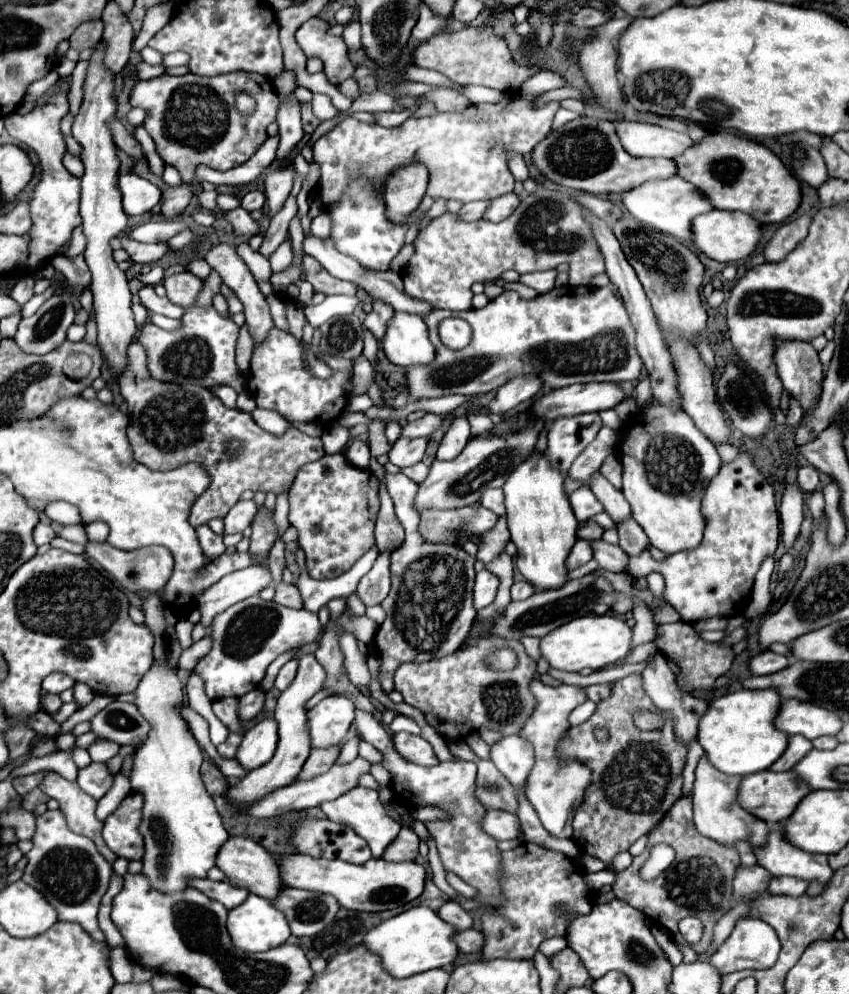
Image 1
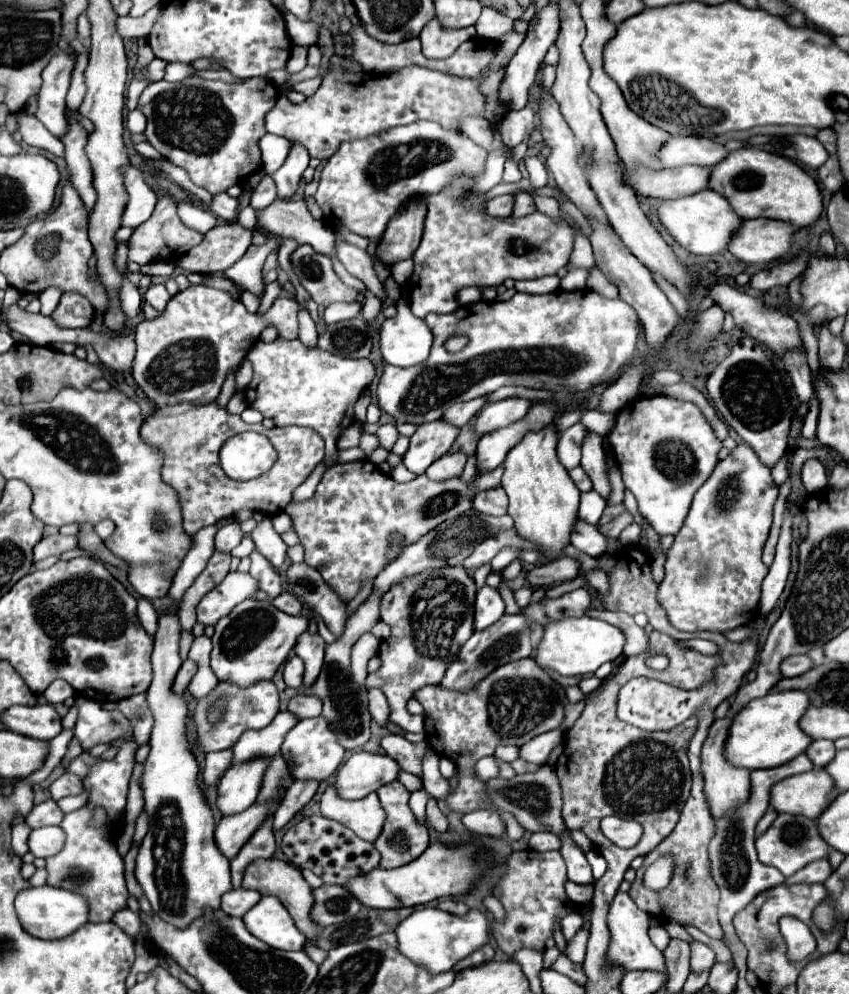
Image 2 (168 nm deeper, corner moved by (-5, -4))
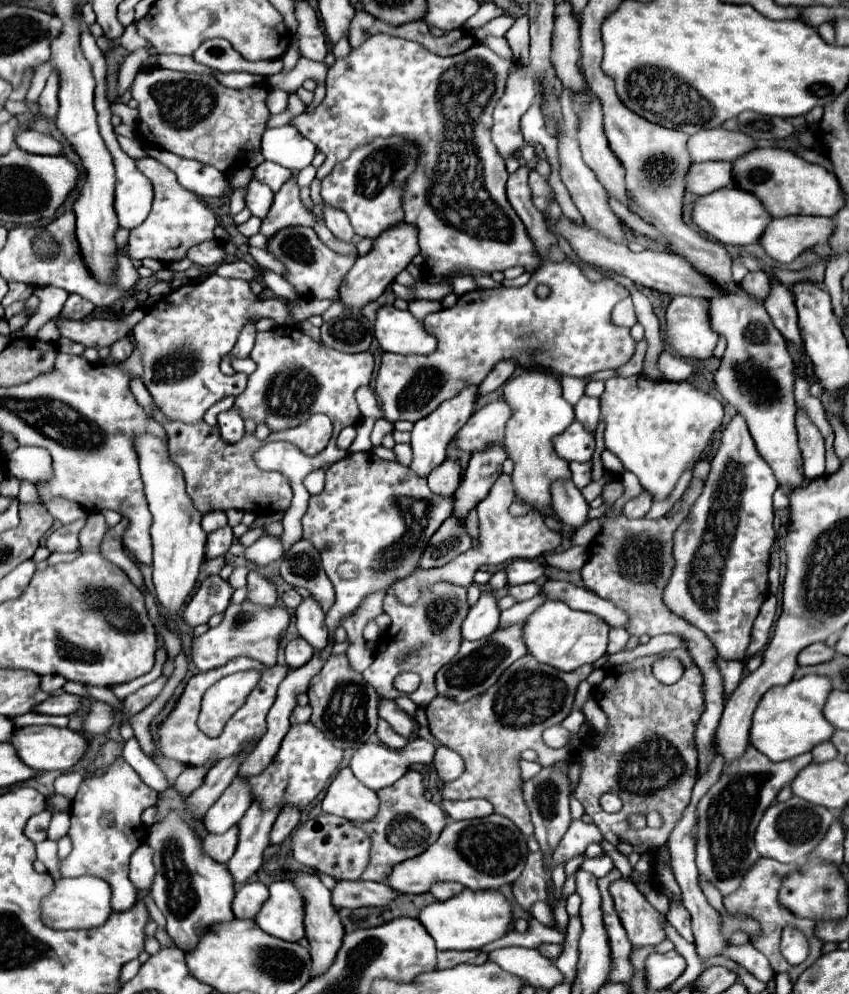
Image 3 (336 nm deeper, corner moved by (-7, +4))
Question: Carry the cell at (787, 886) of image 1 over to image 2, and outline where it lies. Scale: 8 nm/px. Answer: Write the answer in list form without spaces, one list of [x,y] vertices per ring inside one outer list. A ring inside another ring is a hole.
[[[821,859],[821,861],[809,863],[805,869],[797,871],[793,877],[789,877],[785,883],[787,883],[787,885],[795,885],[795,883],[807,883],[807,885],[825,883],[825,879],[827,879],[829,875],[831,875],[829,861],[827,861],[827,859]]]

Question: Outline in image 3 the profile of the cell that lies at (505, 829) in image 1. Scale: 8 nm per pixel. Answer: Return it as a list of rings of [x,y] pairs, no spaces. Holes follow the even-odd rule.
[[[443,799],[443,811],[453,821],[461,819],[479,819],[493,813],[493,805],[483,799],[469,799],[469,801],[447,801]]]

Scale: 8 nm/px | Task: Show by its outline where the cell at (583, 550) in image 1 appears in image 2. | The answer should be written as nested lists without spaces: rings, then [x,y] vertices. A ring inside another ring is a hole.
[[[563,555],[561,559],[555,559],[551,563],[533,567],[527,573],[527,579],[529,579],[529,583],[533,587],[551,587],[551,585],[559,585],[563,581],[575,579],[577,573],[579,573],[579,569],[581,569],[579,559]]]

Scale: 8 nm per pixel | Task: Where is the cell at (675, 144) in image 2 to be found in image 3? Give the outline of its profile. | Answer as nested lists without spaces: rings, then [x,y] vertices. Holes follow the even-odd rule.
[[[717,127],[717,129],[703,129],[695,135],[691,135],[687,149],[689,149],[691,159],[695,163],[699,163],[699,161],[735,161],[737,157],[755,149],[755,141],[751,137],[739,133],[739,131],[727,131],[723,127]]]

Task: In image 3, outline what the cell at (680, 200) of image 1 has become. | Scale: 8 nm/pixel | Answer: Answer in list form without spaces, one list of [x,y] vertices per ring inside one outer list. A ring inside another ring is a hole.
[[[725,187],[695,199],[693,221],[703,233],[723,245],[751,245],[761,239],[763,231],[767,229],[769,221],[773,221],[773,217],[753,193],[747,193],[737,187]]]

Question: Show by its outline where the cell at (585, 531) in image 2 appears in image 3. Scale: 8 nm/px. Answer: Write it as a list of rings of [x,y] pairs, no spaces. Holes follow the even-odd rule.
[[[567,479],[567,481],[555,481],[555,485],[551,485],[551,497],[553,497],[551,499],[553,511],[559,515],[559,519],[567,527],[577,529],[577,527],[585,525],[589,505],[583,499],[581,491],[573,485],[571,479]]]

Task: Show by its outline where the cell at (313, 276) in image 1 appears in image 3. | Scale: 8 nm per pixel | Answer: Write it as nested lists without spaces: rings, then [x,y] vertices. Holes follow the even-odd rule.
[[[291,227],[281,229],[267,241],[267,251],[275,255],[285,265],[285,279],[295,287],[295,291],[305,297],[317,297],[317,299],[335,299],[337,291],[343,283],[343,277],[353,267],[355,257],[353,255],[339,255],[331,251],[313,231],[313,227]]]

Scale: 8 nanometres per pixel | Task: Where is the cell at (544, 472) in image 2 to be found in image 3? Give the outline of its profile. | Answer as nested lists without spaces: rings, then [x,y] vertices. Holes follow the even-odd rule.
[[[523,369],[519,375],[513,375],[503,385],[503,399],[513,409],[505,431],[505,451],[515,461],[511,477],[517,499],[531,503],[537,511],[547,511],[551,505],[551,483],[571,477],[569,463],[555,453],[551,441],[575,419],[573,405],[563,399],[557,375],[543,369]]]

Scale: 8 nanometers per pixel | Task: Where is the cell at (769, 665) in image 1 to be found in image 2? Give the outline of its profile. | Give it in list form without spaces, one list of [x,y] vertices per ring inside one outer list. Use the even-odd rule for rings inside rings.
[[[793,655],[793,657],[787,657],[779,669],[781,669],[783,677],[797,677],[797,675],[803,675],[805,671],[809,671],[811,667],[813,667],[813,663],[807,655]]]

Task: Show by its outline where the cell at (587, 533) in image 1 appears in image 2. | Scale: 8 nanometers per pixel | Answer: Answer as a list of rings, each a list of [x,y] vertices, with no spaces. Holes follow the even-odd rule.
[[[623,513],[621,517],[613,519],[613,521],[611,521],[611,523],[607,523],[607,525],[597,525],[597,529],[599,529],[605,537],[609,537],[609,539],[617,539],[617,537],[619,537],[619,533],[621,533],[629,523],[633,523],[631,513]]]

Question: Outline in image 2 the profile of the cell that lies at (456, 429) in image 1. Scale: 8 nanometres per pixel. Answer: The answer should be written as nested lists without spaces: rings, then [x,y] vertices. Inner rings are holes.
[[[463,451],[457,453],[447,453],[443,455],[437,463],[431,463],[429,469],[425,471],[425,475],[433,481],[441,481],[441,479],[451,479],[451,477],[459,477],[463,473],[467,455]]]

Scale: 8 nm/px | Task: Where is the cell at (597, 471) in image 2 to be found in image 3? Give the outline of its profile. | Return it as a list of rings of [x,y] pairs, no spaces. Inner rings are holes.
[[[583,395],[575,405],[575,417],[581,421],[589,431],[597,429],[599,423],[599,399]]]

